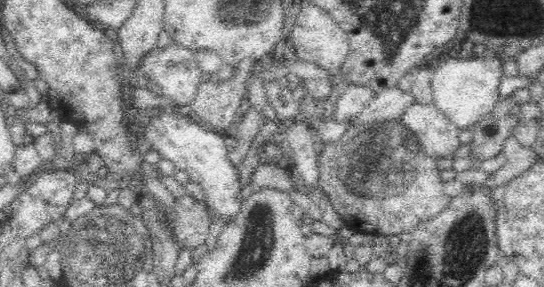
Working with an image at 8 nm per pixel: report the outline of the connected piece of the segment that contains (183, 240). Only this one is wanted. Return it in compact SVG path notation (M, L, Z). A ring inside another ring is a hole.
M189 192L181 198L181 200L175 200L177 206L175 206L175 212L167 210L167 216L169 220L173 222L173 230L177 234L177 242L179 246L191 246L197 248L201 244L207 242L207 232L209 232L209 210L207 206L195 202Z

